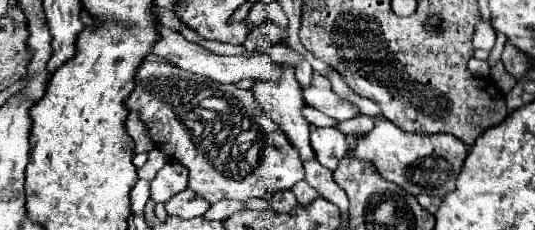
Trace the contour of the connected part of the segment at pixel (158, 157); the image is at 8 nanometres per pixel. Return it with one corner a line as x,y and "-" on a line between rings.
154,148
148,152
148,159
145,165
138,169
137,175
139,179
152,180
156,173
167,163
167,158
162,151

